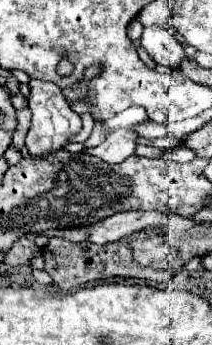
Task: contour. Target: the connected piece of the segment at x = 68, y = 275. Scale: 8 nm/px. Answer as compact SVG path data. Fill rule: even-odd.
M132 236L128 238L122 238L118 242L110 242L110 244L104 244L104 246L96 246L92 242L68 242L68 240L62 240L62 238L50 238L48 246L44 248L44 260L46 260L46 266L44 270L52 276L52 282L68 292L72 288L80 288L88 282L94 282L94 280L104 280L104 278L110 278L110 276L124 276L124 278L146 278L146 280L154 280L154 282L166 282L166 274L154 274L154 270L142 270L142 266L134 266L132 262L132 250L130 250L130 240Z

